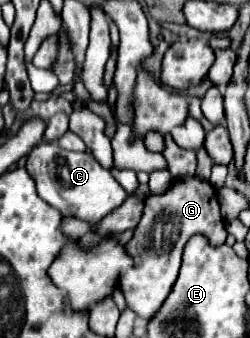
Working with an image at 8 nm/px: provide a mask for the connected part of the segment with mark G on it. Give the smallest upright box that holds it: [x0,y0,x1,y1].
[120,177,228,319]

